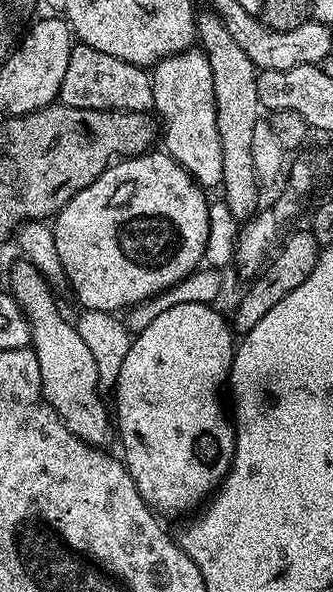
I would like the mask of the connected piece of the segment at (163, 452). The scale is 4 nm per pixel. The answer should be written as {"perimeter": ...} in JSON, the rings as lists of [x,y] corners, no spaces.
{"perimeter":[[[203,302],[167,307],[129,342],[127,359],[123,359],[115,386],[115,429],[121,432],[123,460],[139,495],[158,514],[196,510],[229,472],[235,429],[226,410],[221,410],[217,392],[228,382],[234,352],[235,330],[226,314],[224,317],[217,307]]]}

